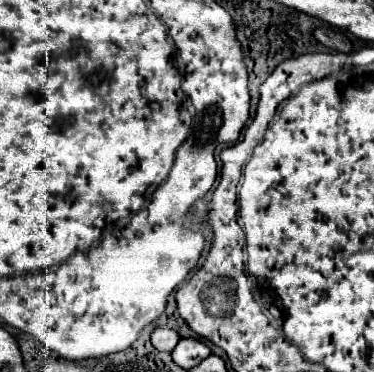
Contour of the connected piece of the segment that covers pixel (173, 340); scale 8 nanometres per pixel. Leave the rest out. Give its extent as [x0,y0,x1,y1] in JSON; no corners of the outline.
[152,327,180,351]

